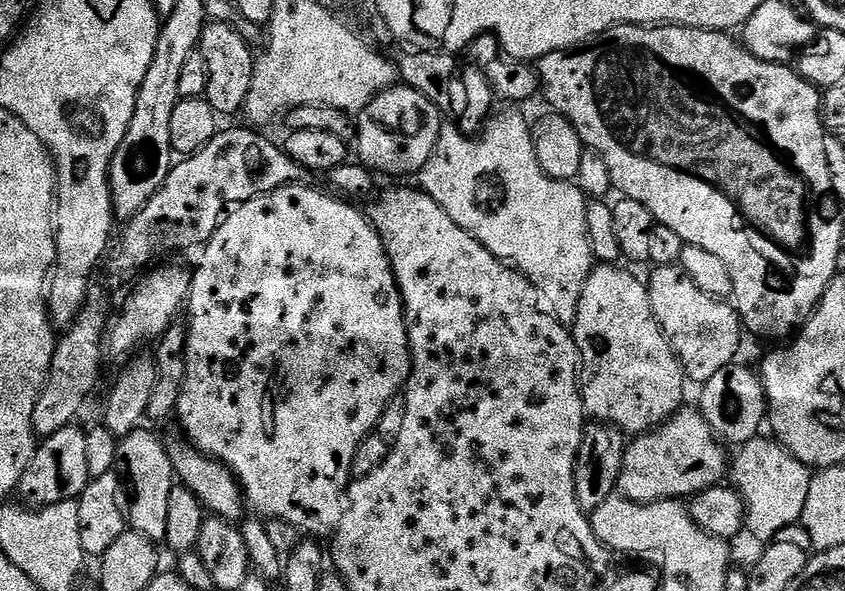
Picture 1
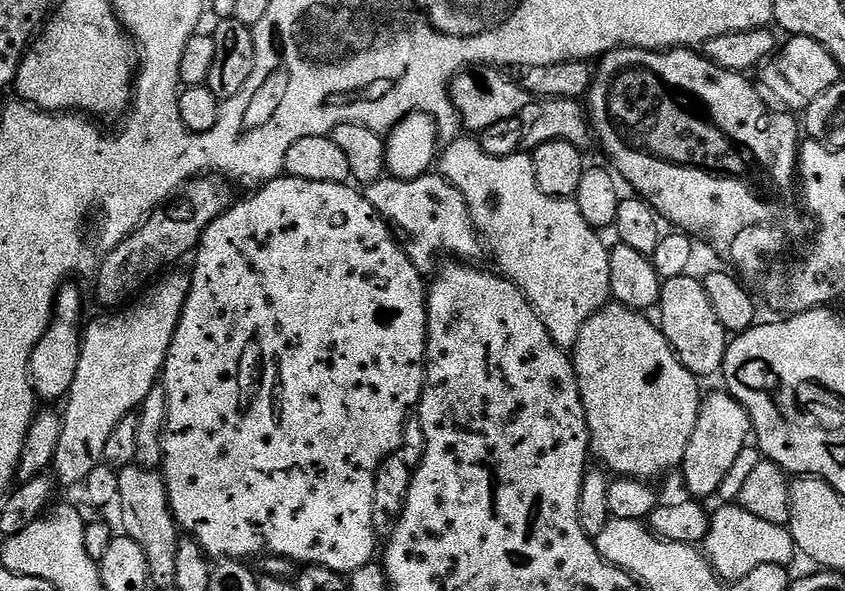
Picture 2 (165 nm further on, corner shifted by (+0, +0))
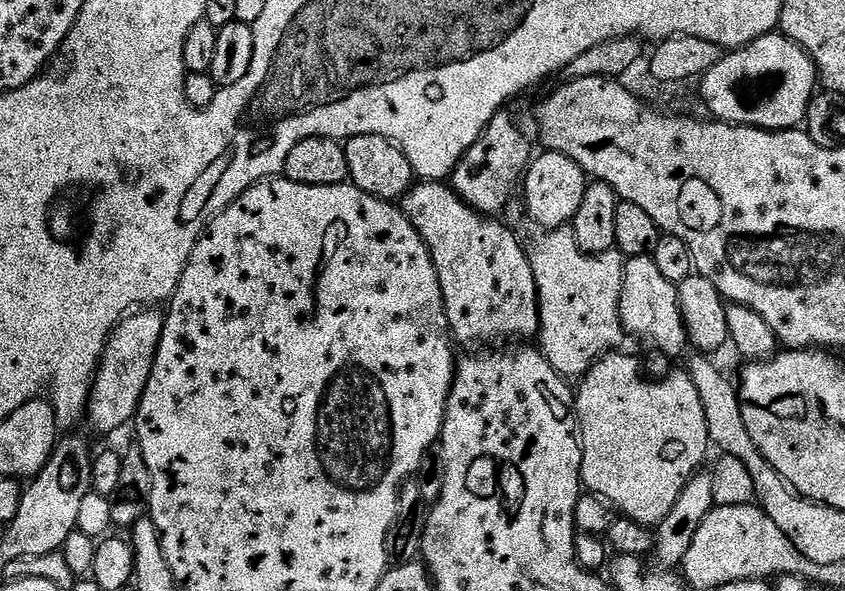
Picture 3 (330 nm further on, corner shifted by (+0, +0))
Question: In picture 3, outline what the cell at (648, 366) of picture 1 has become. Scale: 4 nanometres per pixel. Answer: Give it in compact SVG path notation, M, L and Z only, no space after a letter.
M620 350L613 351L611 354L605 354L593 364L592 368L579 381L578 391L574 396L574 415L578 425L578 439L580 448L584 451L582 458L582 466L580 467L580 478L583 487L587 489L591 495L600 497L601 500L607 502L621 517L633 520L639 524L647 524L649 526L658 526L666 518L666 514L670 514L670 510L674 510L674 502L678 502L678 498L682 494L682 490L688 484L690 477L695 476L701 471L704 455L710 449L710 441L708 438L708 427L706 426L706 410L702 410L702 398L698 398L698 390L694 386L692 377L683 371L676 372L673 376L668 376L665 380L644 380L644 376L640 373L640 364L632 356L623 356Z

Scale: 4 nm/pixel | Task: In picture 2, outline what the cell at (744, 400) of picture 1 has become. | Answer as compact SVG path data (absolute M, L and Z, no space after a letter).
M726 390L712 392L700 402L698 422L694 426L694 434L690 438L690 446L686 446L682 473L684 484L688 487L687 495L692 498L715 497L720 491L722 481L726 479L726 470L734 466L738 454L749 447L753 435L752 419L748 411Z

